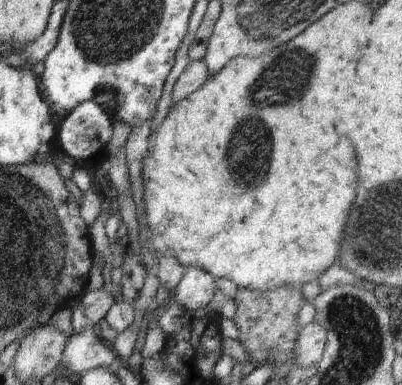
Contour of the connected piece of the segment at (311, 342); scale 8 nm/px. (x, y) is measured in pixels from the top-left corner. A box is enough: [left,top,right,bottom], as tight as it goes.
[294,321,327,366]

